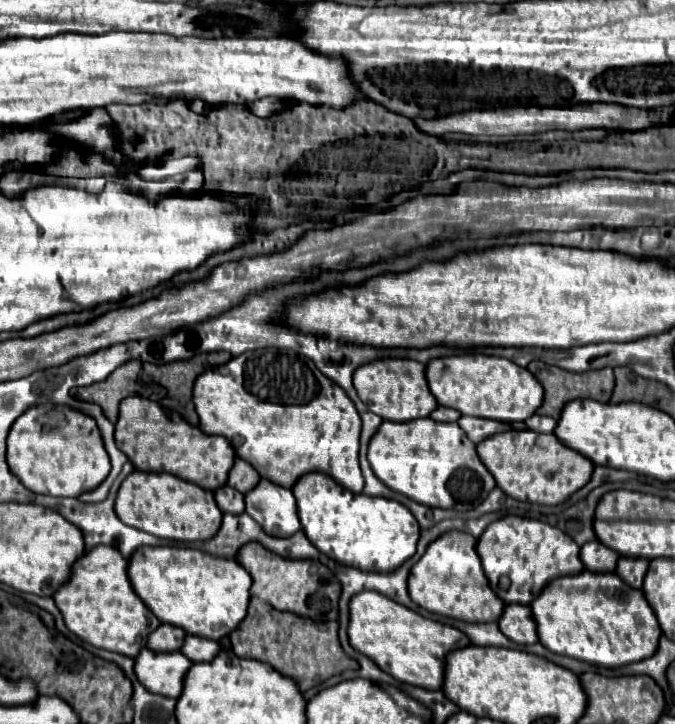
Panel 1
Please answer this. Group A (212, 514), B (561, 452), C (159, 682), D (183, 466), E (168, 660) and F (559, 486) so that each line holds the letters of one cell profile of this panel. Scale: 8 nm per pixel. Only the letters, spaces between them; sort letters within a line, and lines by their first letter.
A
B F
C E
D

